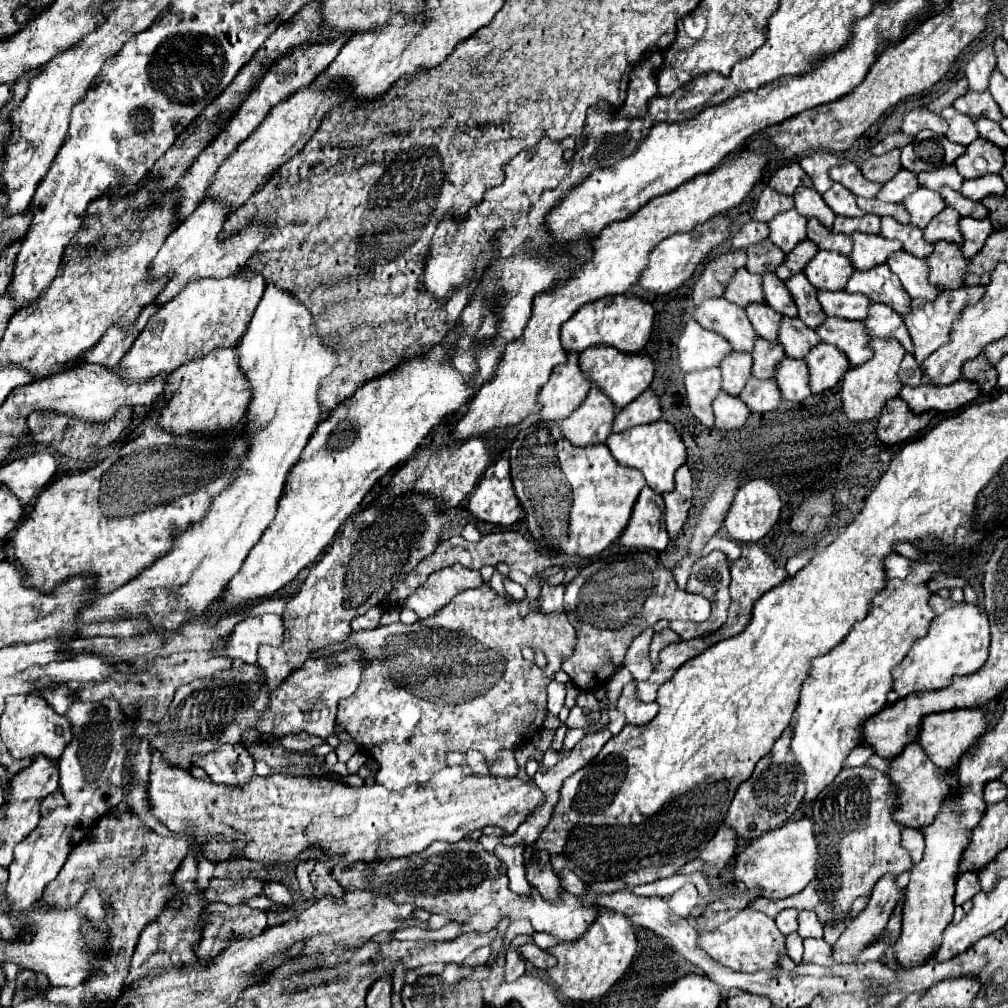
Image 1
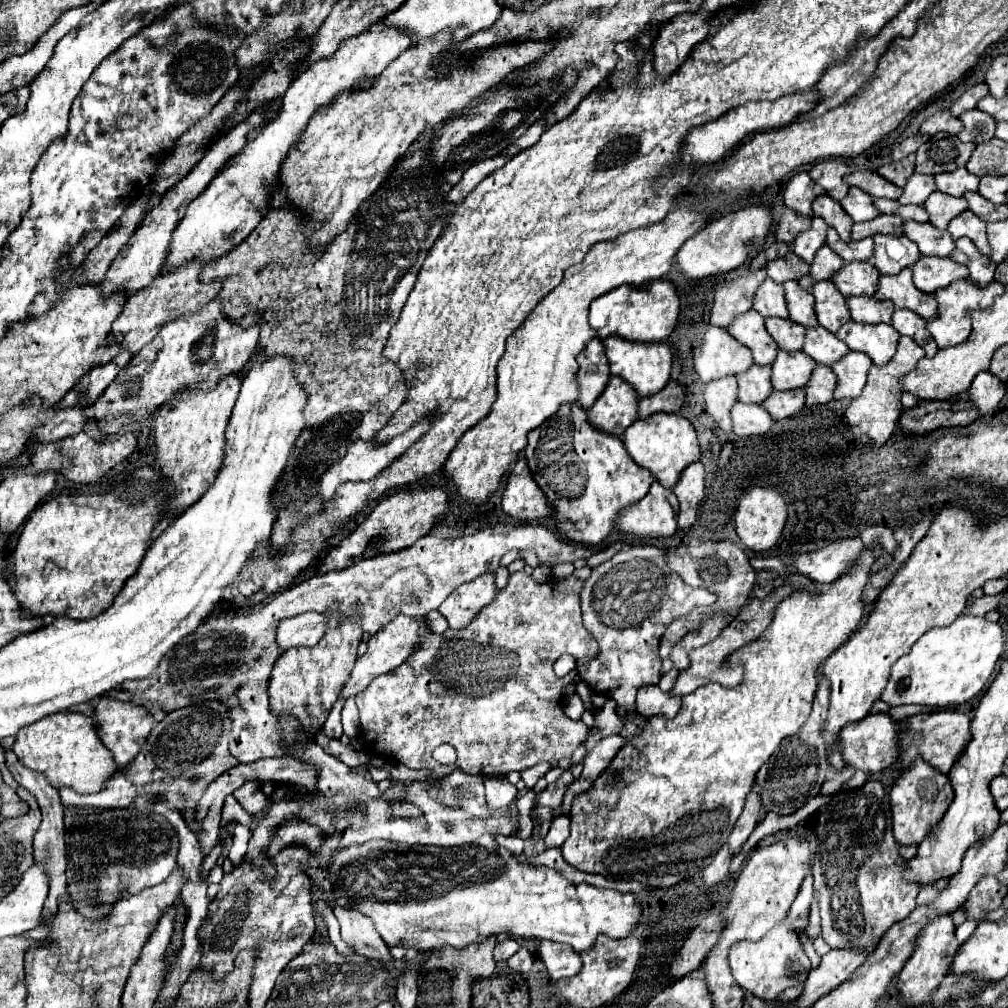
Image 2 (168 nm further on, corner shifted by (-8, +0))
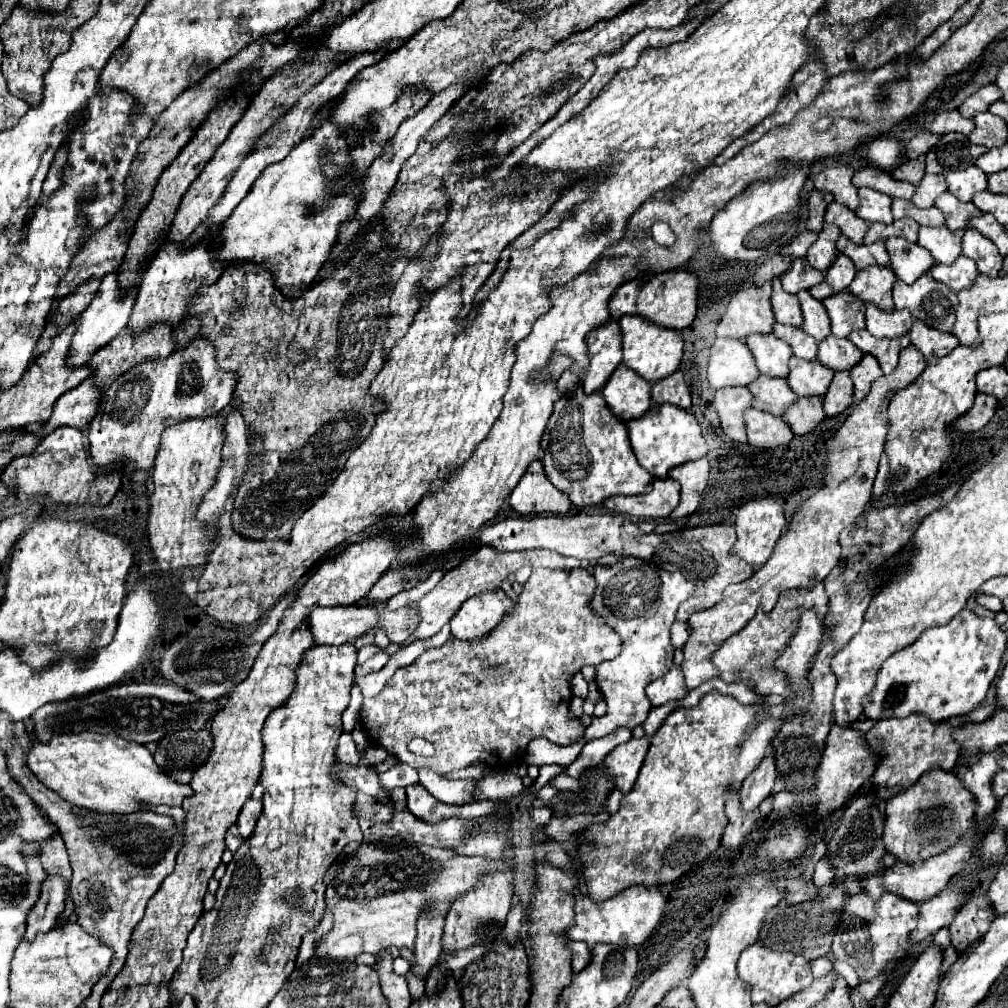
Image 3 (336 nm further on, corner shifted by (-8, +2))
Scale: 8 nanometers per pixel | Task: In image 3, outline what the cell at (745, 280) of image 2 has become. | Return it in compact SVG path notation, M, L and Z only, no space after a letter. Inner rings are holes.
M770 283L738 291L718 323L716 335L744 341L752 333L772 333L776 317L770 305L770 293Z

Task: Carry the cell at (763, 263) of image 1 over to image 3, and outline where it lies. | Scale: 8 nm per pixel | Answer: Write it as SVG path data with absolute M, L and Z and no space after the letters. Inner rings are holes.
M798 259L798 261L794 261L792 269L790 269L786 275L782 275L782 287L784 287L788 293L796 295L798 291L810 289L810 287L814 287L816 283L820 283L822 277L824 277L824 273L812 269L812 267L806 263L806 259Z

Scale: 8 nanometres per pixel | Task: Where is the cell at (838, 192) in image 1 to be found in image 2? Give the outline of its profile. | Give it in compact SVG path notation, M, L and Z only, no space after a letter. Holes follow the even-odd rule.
M850 187L848 195L840 201L840 205L844 207L844 211L852 217L852 221L860 223L860 221L868 221L878 217L878 209L872 205L872 197L868 193L864 193L858 187Z

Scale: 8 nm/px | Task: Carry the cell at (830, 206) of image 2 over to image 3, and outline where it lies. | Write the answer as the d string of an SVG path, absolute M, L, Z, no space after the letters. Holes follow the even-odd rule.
M836 201L826 211L826 223L838 225L842 235L846 235L848 239L852 239L858 245L864 241L864 235L868 231L868 223L864 219L860 219L854 211L850 211L848 207L844 207Z

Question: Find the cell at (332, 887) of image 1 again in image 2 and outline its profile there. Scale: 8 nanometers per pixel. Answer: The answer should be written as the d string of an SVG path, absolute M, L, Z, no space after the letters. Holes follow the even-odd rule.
M332 905L332 909L340 923L342 939L350 947L354 947L356 953L372 957L372 959L378 959L378 957L388 959L390 957L388 945L384 945L382 937L376 933L376 929L368 917L364 917L356 909L344 909L340 905Z

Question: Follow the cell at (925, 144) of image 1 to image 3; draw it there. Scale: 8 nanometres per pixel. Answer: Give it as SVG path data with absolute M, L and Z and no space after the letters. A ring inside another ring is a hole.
M946 133L940 143L932 147L926 155L926 173L942 173L968 169L976 163L980 155L988 149L982 145L974 145L962 133Z

